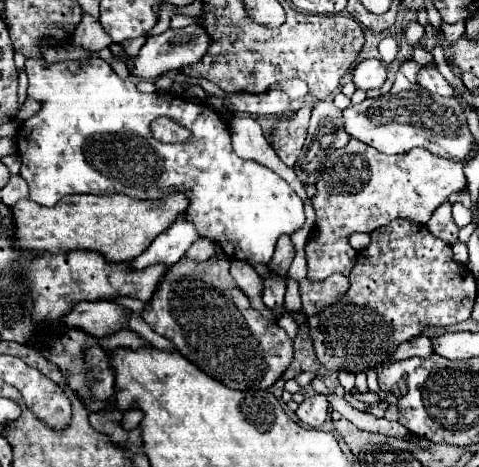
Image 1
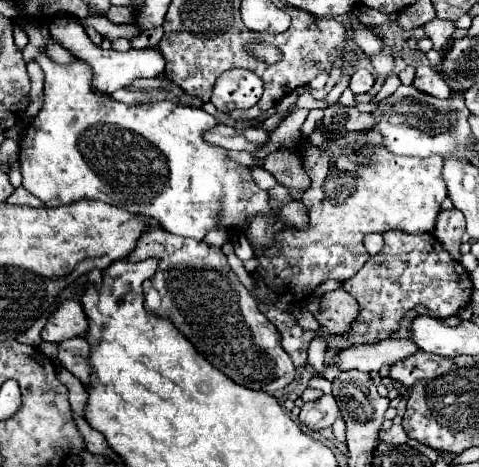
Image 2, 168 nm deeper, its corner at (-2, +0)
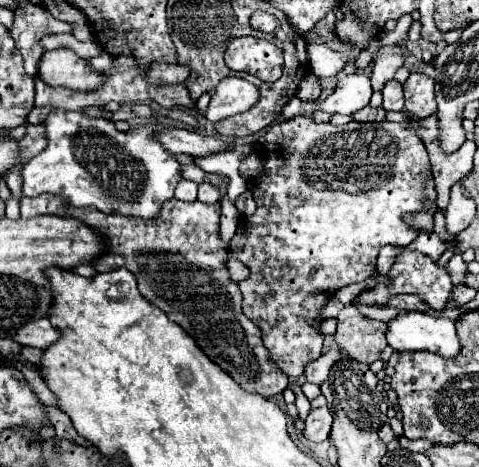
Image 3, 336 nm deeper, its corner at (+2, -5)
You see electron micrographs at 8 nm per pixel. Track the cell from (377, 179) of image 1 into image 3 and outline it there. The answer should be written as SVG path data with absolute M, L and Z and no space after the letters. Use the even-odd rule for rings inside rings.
M311 115L281 119L261 133L259 155L263 159L261 173L249 181L257 211L239 221L237 233L229 241L229 253L251 271L251 277L239 283L243 313L261 329L271 361L295 379L303 375L309 361L321 355L321 309L333 293L371 277L383 245L409 245L419 233L403 221L403 215L419 211L425 201L435 201L437 193L423 141L413 129L391 121L351 121L335 127L317 123Z

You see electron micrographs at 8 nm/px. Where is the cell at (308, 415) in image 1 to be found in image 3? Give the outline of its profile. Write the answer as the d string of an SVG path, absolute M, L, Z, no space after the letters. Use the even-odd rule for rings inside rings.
M319 407L319 409L311 409L307 421L305 421L305 439L321 443L325 439L329 439L329 431L331 431L331 423L333 423L333 415L329 407Z

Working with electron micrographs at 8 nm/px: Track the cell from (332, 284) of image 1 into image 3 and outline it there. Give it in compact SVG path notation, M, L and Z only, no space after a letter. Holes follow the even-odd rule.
M345 305L337 321L339 325L337 325L335 341L355 361L371 365L381 357L381 351L387 347L385 341L387 325L383 321L367 319L353 305Z

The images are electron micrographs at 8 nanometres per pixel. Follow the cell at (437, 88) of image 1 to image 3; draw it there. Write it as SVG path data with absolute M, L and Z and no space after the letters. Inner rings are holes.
M411 73L409 79L403 83L403 91L405 91L405 109L411 115L425 119L437 111L435 81L431 77Z

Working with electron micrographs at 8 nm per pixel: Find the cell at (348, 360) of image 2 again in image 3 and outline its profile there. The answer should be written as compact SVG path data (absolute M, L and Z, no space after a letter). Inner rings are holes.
M329 351L329 353L323 353L319 359L315 359L315 363L309 363L307 367L305 367L305 379L309 381L309 383L317 383L317 385L321 385L325 379L327 379L327 375L329 375L329 369L331 369L331 365L335 363L335 361L339 361L339 359L343 359L345 355L343 355L343 351Z

